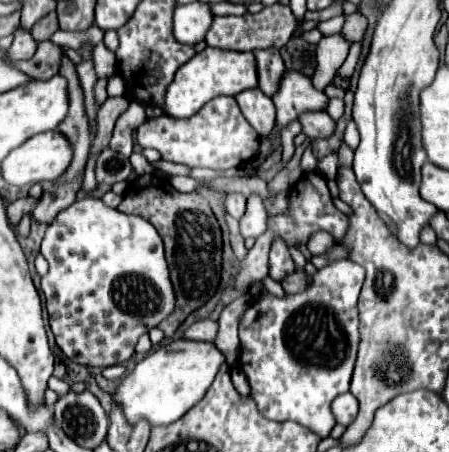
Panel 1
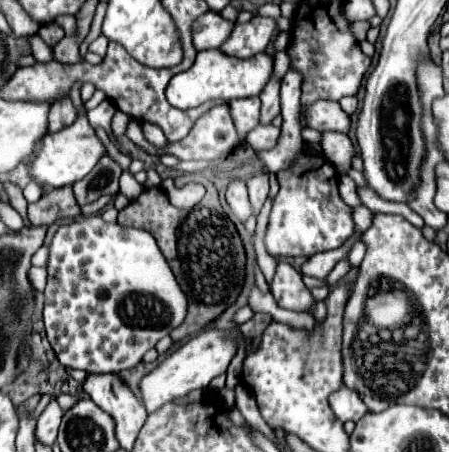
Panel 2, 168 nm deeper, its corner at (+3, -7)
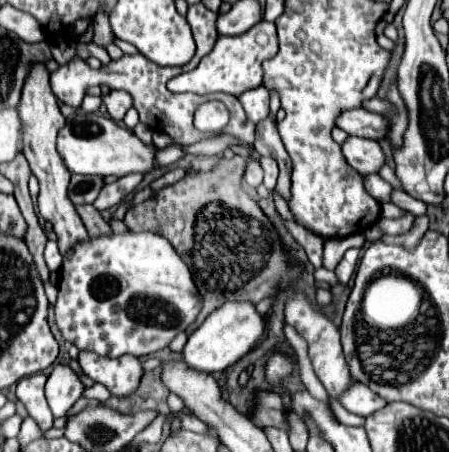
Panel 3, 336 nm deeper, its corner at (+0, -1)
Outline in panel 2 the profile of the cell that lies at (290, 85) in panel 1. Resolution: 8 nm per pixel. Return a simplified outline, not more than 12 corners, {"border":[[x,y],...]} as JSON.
{"border":[[336,101],[302,107],[306,127],[348,133],[350,117]]}

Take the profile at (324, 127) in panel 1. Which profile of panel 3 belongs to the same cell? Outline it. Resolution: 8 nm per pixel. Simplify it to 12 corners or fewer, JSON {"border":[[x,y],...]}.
{"border":[[349,137],[343,143],[347,163],[363,175],[385,165],[381,145]]}

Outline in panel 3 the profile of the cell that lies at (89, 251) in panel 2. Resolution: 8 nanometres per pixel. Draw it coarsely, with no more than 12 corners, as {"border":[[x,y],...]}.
{"border":[[157,233],[77,245],[55,321],[99,355],[165,349],[201,295]]}

